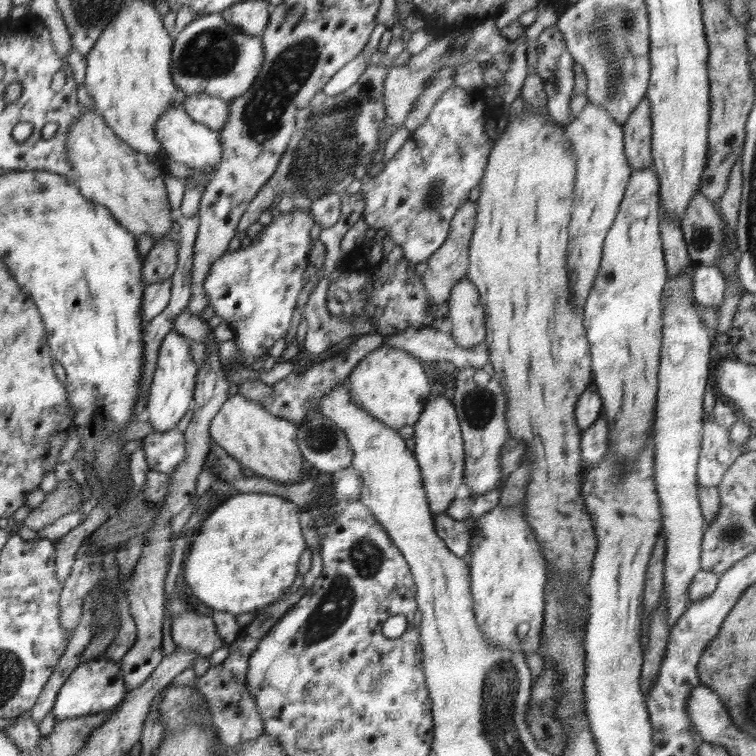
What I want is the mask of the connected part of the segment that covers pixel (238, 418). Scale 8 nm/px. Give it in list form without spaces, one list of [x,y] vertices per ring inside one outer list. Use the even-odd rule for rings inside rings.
[[[240,393],[226,399],[210,423],[212,443],[220,446],[242,468],[250,468],[260,480],[298,484],[304,478],[304,462],[296,445],[296,424],[268,413],[258,401]]]

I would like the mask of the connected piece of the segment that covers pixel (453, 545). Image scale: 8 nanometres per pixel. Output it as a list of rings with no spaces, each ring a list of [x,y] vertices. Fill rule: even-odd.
[[[447,514],[435,518],[435,532],[446,543],[446,547],[458,557],[467,557],[472,528],[463,521],[459,522]]]

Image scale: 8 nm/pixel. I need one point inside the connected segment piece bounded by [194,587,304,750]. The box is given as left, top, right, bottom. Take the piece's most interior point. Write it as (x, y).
(234, 714)

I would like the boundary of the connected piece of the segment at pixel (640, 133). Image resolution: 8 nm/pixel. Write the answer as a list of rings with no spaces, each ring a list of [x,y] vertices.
[[[645,96],[623,124],[624,153],[628,157],[631,170],[653,166],[651,128],[650,99]]]

